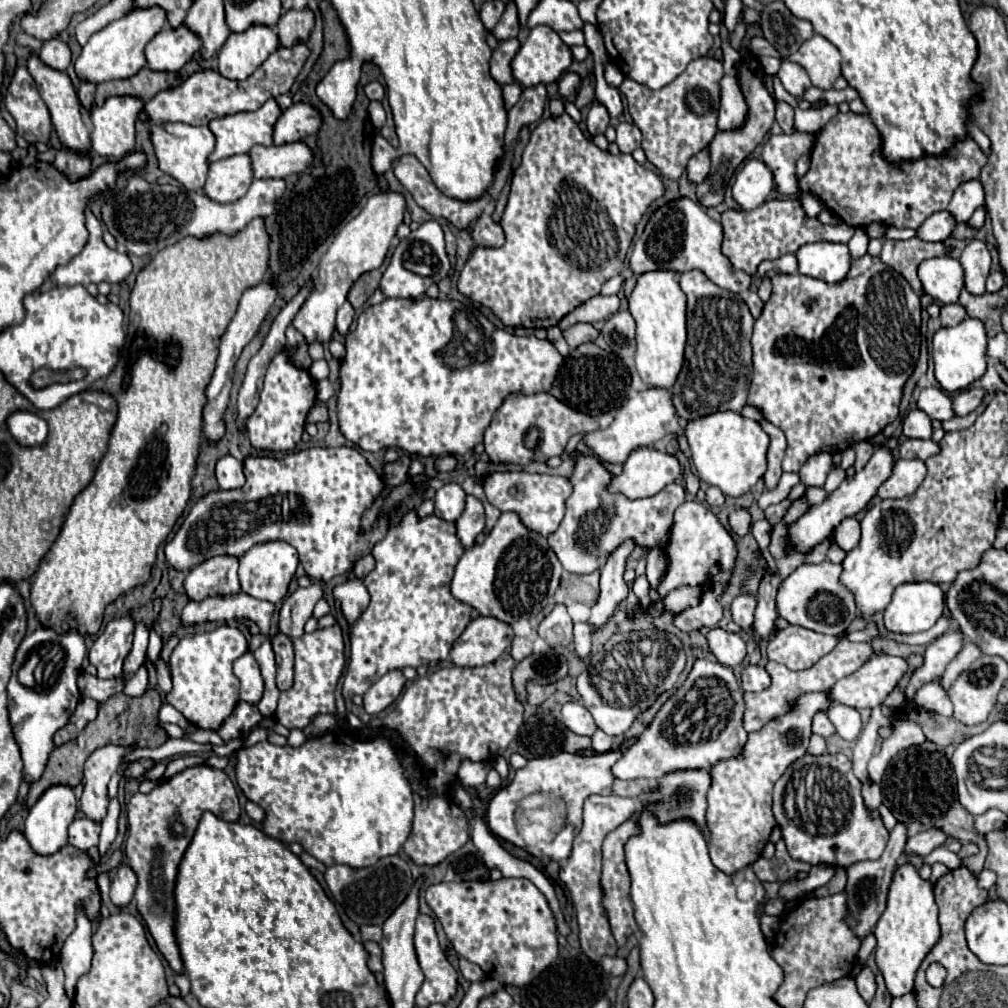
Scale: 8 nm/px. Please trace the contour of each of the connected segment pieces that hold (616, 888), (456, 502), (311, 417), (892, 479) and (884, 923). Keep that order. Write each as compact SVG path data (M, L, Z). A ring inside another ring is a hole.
M632 816L630 820L626 820L622 826L618 826L616 830L612 830L602 846L602 854L604 854L604 864L602 864L602 890L604 890L604 908L608 912L610 918L610 926L612 926L612 934L618 942L618 946L624 946L628 936L634 932L636 924L634 924L634 908L632 908L632 900L630 900L630 876L628 876L628 868L624 862L624 844L632 834L638 834L640 828L636 824L636 816Z
M444 484L434 496L434 514L446 522L456 522L464 512L466 492L460 484Z
M316 402L316 406L310 410L308 414L308 422L326 422L328 420L328 410L326 410L326 404L322 402Z
M898 458L892 474L878 488L880 498L904 498L916 492L920 482L926 476L926 466L922 460L904 460Z
M912 864L900 866L892 878L888 904L884 914L880 916L874 934L878 938L876 946L876 964L886 980L888 992L896 996L904 996L914 988L914 976L930 952L934 944L940 940L940 924L938 924L938 906L934 902L932 884L918 876L918 870Z

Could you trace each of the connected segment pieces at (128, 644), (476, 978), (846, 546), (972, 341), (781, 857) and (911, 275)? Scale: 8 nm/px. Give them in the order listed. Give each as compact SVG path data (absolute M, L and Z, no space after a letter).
M130 616L112 620L90 648L90 662L98 668L98 678L114 678L122 670L122 662L132 648L134 622Z
M460 960L460 972L468 982L480 982L486 976L482 968L478 968L478 964L470 964L468 960Z
M844 518L840 526L834 530L832 540L842 548L842 550L852 550L858 540L860 540L860 524L856 518Z
M964 318L958 326L940 328L934 334L932 344L934 344L934 352L932 352L934 374L942 390L946 392L964 390L986 372L986 332L982 320Z
M780 840L776 844L774 858L770 858L770 860L758 858L752 864L752 870L762 882L786 882L786 880L794 878L798 872L810 872L810 866L806 862L792 860L790 854L786 852L784 842Z
M910 238L910 240L900 240L900 242L892 242L892 240L884 242L880 258L884 264L900 272L910 282L916 294L922 294L922 284L916 274L918 264L926 258L944 256L944 254L948 254L948 248L942 242L924 242L918 238Z

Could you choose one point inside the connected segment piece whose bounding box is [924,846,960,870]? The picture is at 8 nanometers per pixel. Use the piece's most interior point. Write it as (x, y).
(940, 854)

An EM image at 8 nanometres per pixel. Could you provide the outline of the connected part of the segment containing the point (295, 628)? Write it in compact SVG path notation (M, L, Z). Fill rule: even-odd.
M318 582L308 588L296 588L290 596L284 598L280 610L280 632L292 638L304 634L304 624L312 616L314 604L322 598L322 588Z

